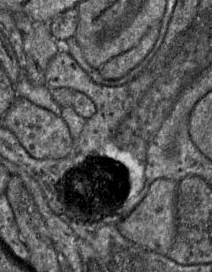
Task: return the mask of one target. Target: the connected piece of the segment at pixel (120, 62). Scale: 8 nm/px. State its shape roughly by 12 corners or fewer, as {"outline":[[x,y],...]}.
{"outline":[[160,22],[134,47],[104,63],[102,78],[119,79],[137,66],[155,44]]}

